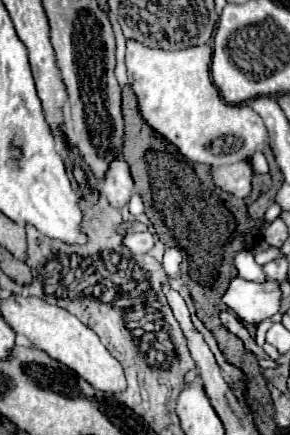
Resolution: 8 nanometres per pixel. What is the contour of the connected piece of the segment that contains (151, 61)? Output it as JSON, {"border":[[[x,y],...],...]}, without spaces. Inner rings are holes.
{"border":[[[136,40],[126,42],[128,82],[138,96],[140,114],[164,138],[168,138],[190,162],[224,166],[250,158],[268,140],[260,116],[246,104],[226,104],[210,78],[212,46],[194,46],[166,52],[146,48]]]}

